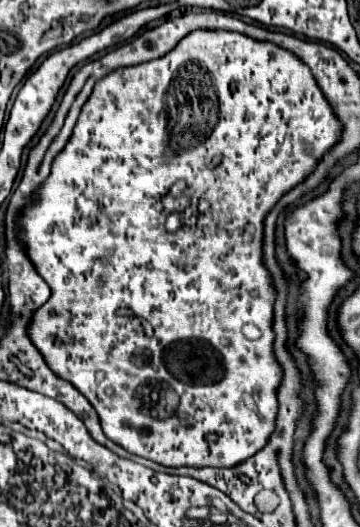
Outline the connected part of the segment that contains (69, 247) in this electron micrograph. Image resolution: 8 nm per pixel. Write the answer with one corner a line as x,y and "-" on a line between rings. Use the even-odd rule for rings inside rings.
198,28
198,30
194,30
194,32
190,32
190,34
188,34
188,36
184,36
184,38
182,38
182,40
180,40
180,42
178,42
178,44
176,44
176,46
174,46
174,48
172,48
172,50
170,50
170,52
168,52
168,54
166,54
166,56
162,56
162,58
158,58
158,60
150,60
150,62
146,62
146,64
136,64
136,66
130,66
130,68
116,68
116,70
114,70
114,72
110,72
110,74
106,74
106,76
104,76
104,78
102,78
102,80
98,80
98,84
96,84
96,86
94,86
94,90
92,90
92,94
90,94
90,98
88,98
88,100
86,100
86,104
84,104
84,106
82,106
82,112
80,112
80,116
78,116
78,122
76,122
76,126
74,126
74,132
72,132
72,136
70,136
70,140
68,140
68,144
66,144
66,146
64,146
64,150
62,150
62,152
60,152
60,154
58,154
58,156
56,156
56,158
54,158
54,162
52,162
52,170
50,170
50,176
48,176
48,180
46,180
46,182
42,182
42,186
38,186
38,190
34,190
34,194
32,194
32,200
30,200
30,204
26,204
26,208
22,208
22,212
20,212
20,214
18,214
18,218
16,218
16,236
18,236
18,242
20,242
20,244
24,244
24,248
26,248
26,256
30,256
30,262
32,262
32,264
34,264
34,270
36,270
36,272
38,272
38,274
40,274
40,276
42,276
42,278
44,278
44,280
46,280
46,282
48,282
48,286
50,286
50,290
52,290
52,296
50,296
50,298
48,298
48,304
44,304
44,306
40,306
40,308
38,308
38,310
34,310
34,314
32,314
32,320
30,320
30,324
28,324
28,336
30,336
30,340
32,340
32,344
34,344
34,346
36,346
36,348
38,348
38,350
40,350
40,352
42,352
42,356
44,356
44,360
46,360
46,364
48,364
48,366
50,366
50,370
52,370
52,372
54,372
54,374
56,374
56,376
58,376
58,378
62,378
62,380
66,380
66,382
70,382
70,384
72,384
72,386
74,386
74,388
76,388
76,390
78,390
78,392
80,392
80,394
82,394
82,396
86,396
86,400
88,400
88,402
90,402
90,404
92,404
92,406
94,406
94,410
96,410
96,414
98,414
98,418
100,418
100,426
102,426
102,430
104,430
104,434
106,434
106,436
108,436
108,438
110,438
110,440
112,440
112,442
116,442
116,444
120,444
120,446
122,446
122,448
124,448
124,450
128,450
128,452
132,452
132,454
138,454
138,456
142,456
142,458
148,458
148,460
152,460
152,462
156,462
156,464
162,464
162,466
170,466
170,468
180,468
180,466
190,466
190,468
234,468
234,464
240,464
240,462
242,462
242,460
248,460
248,458
250,458
250,456
254,456
254,454
256,454
256,452
260,452
260,448
264,448
264,446
266,446
266,444
268,444
268,440
270,440
270,436
272,436
272,432
274,432
274,428
276,428
276,416
278,416
278,398
276,398
276,392
278,392
278,388
280,388
280,384
282,384
282,376
284,376
284,372
282,372
282,366
280,366
280,364
278,364
278,360
276,360
276,354
274,354
274,340
276,340
276,334
274,334
274,328
272,328
272,326
274,326
274,302
276,302
276,290
274,290
274,284
272,284
272,272
270,272
270,270
268,270
268,268
266,268
266,264
264,264
264,252
262,252
262,246
264,246
264,218
266,218
266,216
268,216
268,214
270,214
270,210
272,210
272,208
274,208
274,206
276,206
276,204
278,204
278,200
280,200
280,198
282,198
282,196
284,196
284,194
286,194
286,192
290,192
290,190
292,190
292,188
294,188
294,186
298,186
298,184
302,184
302,182
304,182
304,180
306,180
306,178
308,178
308,176
310,176
310,174
312,174
312,168
314,168
314,164
316,164
316,162
318,162
318,160
320,160
320,156
324,156
324,154
326,154
326,152
328,152
328,150
332,150
332,148
334,148
334,146
336,146
336,144
338,144
338,142
340,142
340,138
342,138
342,132
344,132
344,124
342,124
342,122
338,122
338,116
336,116
336,114
334,114
334,108
330,108
330,102
328,102
328,100
326,100
326,96
322,96
322,90
320,90
320,88
318,88
318,84
316,84
316,82
314,82
314,74
312,74
312,72
310,72
310,68
306,68
306,64
302,64
302,60
298,60
298,56
294,56
294,52
290,52
290,50
284,50
284,48
278,48
278,46
276,46
276,44
268,44
268,42
264,42
264,40
254,40
254,38
250,38
250,36
246,36
246,34
238,34
238,32
230,32
230,30
206,30
206,28
204,28
204,30
202,30
202,28
-
214,158
222,158
222,160
220,160
220,162
218,162
218,166
214,166
214,168
210,168
210,166
212,166
212,164
214,164
-
166,192
168,192
168,195
170,195
170,196
172,196
172,197
174,197
174,198
179,198
179,197
181,197
181,196
182,196
182,198
180,198
180,200
172,200
172,198
162,198
162,196
164,196
164,194
166,194
-
170,210
178,210
178,212
180,212
180,214
182,214
182,216
184,216
184,228
182,228
182,230
180,230
180,232
176,232
176,231
177,231
177,230
178,230
178,229
179,229
179,228
180,228
180,227
181,227
181,226
182,226
182,225
183,225
183,224
182,224
182,221
181,221
181,218
180,218
180,216
179,216
179,214
178,214
178,213
177,213
177,212
171,212
171,213
169,213
169,214
168,214
168,215
167,215
167,218
166,218
166,222
165,222
165,228
166,228
166,230
164,230
164,216
166,216
166,212
170,212
-
248,222
250,222
250,224
254,224
254,226
256,226
256,234
254,234
254,236
248,236
248,234
246,234
246,232
244,232
244,226
246,226
246,224
248,224
-
246,324
254,324
254,326
256,326
256,328
260,328
260,332
262,332
262,336
260,336
260,338
258,338
258,340
248,340
248,338
246,338
246,336
244,336
244,334
242,334
242,328
244,328
244,326
246,326
-
208,432
216,432
216,434
218,434
218,440
208,440

